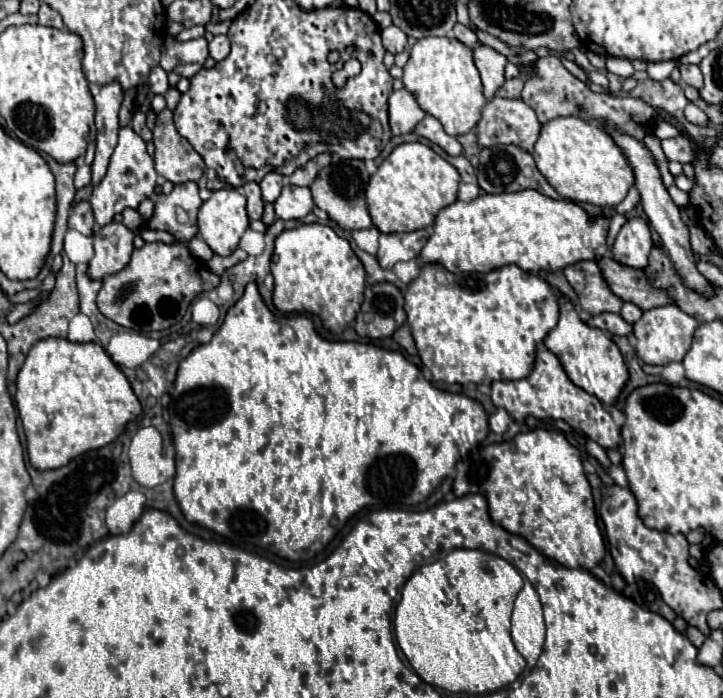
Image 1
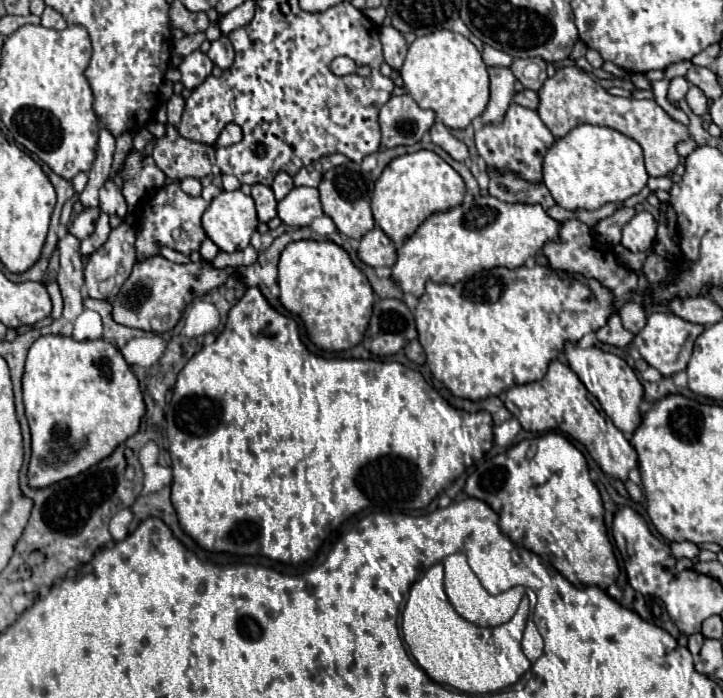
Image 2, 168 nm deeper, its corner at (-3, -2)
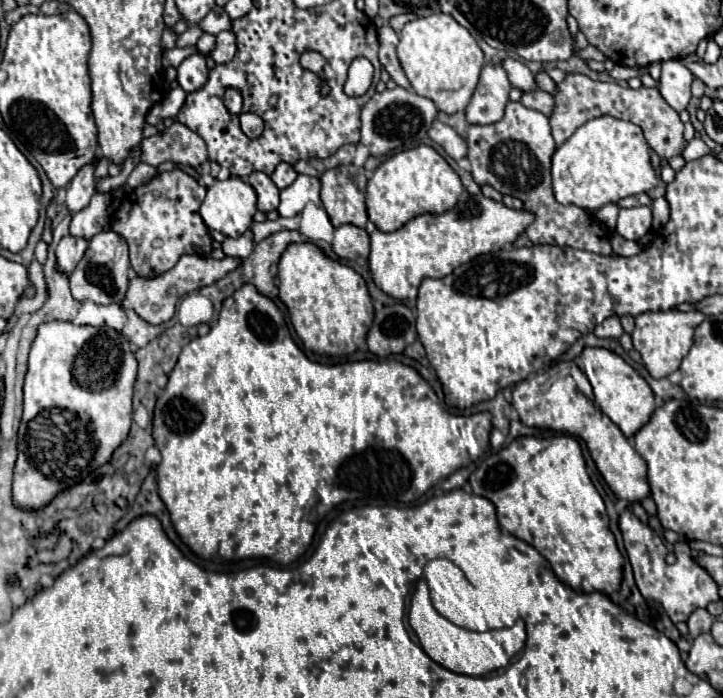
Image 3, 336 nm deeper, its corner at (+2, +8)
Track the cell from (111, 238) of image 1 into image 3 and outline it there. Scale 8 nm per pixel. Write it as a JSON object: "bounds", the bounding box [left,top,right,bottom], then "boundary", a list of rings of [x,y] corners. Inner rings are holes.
{"bounds":[69,229,129,305],"boundary":[[[111,229],[97,233],[89,241],[89,247],[83,259],[77,263],[75,271],[69,275],[69,283],[71,283],[71,295],[77,301],[93,301],[97,305],[121,303],[129,285],[129,255],[125,241]]]}

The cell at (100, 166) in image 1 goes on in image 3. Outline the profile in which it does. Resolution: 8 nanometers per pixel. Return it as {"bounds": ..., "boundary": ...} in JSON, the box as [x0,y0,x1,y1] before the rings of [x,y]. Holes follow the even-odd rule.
{"bounds":[67,165,95,213],"boundary":[[[85,165],[69,183],[67,189],[67,209],[69,213],[77,213],[85,209],[95,193],[95,177],[93,177],[93,165]]]}

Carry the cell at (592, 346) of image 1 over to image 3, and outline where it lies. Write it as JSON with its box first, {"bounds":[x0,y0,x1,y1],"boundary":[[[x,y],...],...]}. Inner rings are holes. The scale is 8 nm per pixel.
{"bounds":[579,347,655,437],"boundary":[[[587,347],[583,349],[579,361],[581,361],[581,369],[585,371],[595,391],[595,401],[601,407],[601,411],[621,429],[625,437],[633,437],[651,419],[655,411],[655,395],[649,383],[631,365],[627,365],[619,355],[607,349]]]}

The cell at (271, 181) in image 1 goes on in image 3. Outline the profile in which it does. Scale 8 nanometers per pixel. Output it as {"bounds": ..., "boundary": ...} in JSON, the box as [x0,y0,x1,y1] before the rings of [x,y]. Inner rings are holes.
{"bounds":[271,163,297,189],"boundary":[[[279,163],[277,169],[273,171],[271,179],[273,179],[273,183],[275,183],[279,189],[285,189],[285,187],[289,187],[289,185],[297,179],[297,171],[295,171],[289,163]]]}

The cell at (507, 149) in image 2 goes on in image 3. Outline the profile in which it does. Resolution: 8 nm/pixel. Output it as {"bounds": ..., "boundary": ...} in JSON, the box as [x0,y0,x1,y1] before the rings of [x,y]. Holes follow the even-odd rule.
{"bounds":[467,103,611,255],"boundary":[[[507,103],[505,117],[493,125],[471,125],[467,135],[469,161],[473,167],[473,179],[477,185],[491,185],[503,195],[511,195],[523,201],[523,211],[533,213],[533,223],[525,229],[525,235],[535,245],[567,245],[573,249],[593,251],[599,255],[611,255],[607,229],[591,217],[585,209],[575,205],[561,205],[553,197],[551,187],[551,157],[557,149],[549,119],[543,113],[523,107],[521,103]]]}

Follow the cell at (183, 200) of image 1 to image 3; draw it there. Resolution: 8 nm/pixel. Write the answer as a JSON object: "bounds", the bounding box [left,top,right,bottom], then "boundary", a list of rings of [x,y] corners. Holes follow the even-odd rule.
{"bounds":[109,169,213,277],"boundary":[[[181,169],[159,173],[159,177],[125,195],[119,209],[111,217],[109,229],[127,241],[129,265],[139,277],[155,277],[157,273],[173,269],[185,253],[199,253],[201,249],[203,253],[213,251],[213,239],[199,215],[199,205],[203,199],[205,187]]]}

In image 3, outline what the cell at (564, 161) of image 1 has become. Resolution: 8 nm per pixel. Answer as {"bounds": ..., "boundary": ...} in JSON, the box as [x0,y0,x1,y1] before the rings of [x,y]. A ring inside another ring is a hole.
{"bounds":[553,117,657,209],"boundary":[[[597,117],[581,125],[553,155],[553,191],[561,205],[601,209],[623,197],[651,191],[657,175],[651,165],[651,149],[639,125],[615,117]]]}

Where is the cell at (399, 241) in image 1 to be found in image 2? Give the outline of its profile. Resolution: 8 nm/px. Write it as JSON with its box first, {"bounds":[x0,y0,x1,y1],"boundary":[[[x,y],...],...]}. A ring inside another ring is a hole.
{"bounds":[358,229,398,267],"boundary":[[[382,229],[368,231],[358,247],[360,259],[370,267],[394,267],[398,245]]]}

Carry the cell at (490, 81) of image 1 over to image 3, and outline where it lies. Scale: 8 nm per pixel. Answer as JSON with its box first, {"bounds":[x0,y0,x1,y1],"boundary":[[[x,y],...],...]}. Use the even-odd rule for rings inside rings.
{"bounds":[465,65,511,125],"boundary":[[[485,65],[471,103],[465,109],[469,125],[491,125],[501,121],[505,105],[509,101],[511,83],[501,65]]]}

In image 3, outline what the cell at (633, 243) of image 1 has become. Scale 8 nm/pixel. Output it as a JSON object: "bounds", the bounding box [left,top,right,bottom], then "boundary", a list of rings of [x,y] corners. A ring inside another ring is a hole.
{"bounds":[617,207,651,241],"boundary":[[[631,207],[619,209],[617,233],[625,239],[639,241],[651,229],[651,209],[649,207]]]}

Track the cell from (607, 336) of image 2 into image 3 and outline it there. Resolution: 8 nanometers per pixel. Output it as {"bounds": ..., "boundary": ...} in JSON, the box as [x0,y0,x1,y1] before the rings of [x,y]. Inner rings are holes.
{"bounds":[593,317,623,339],"boundary":[[[609,317],[601,325],[597,325],[593,333],[597,337],[613,337],[613,339],[617,339],[617,337],[623,335],[623,327],[621,327],[621,321],[617,317]]]}

